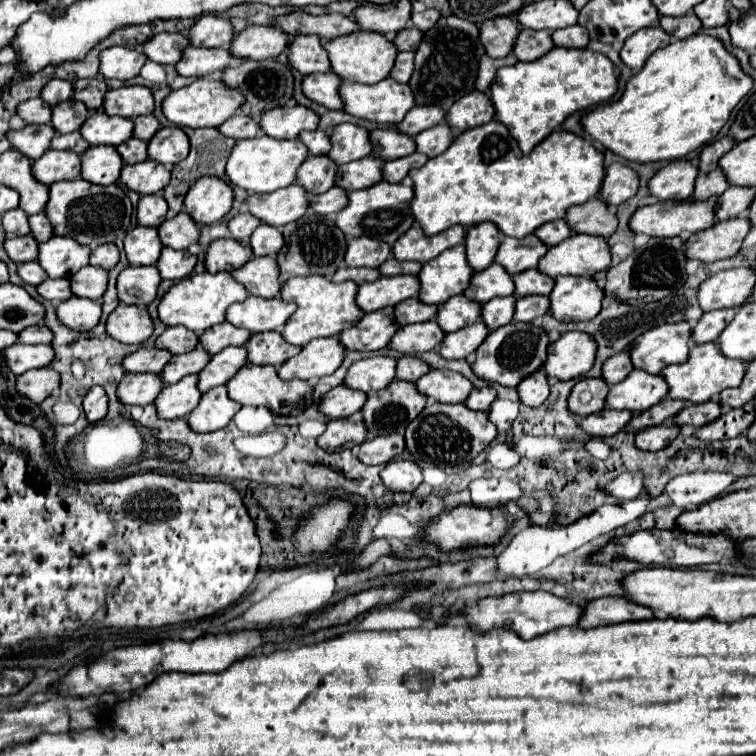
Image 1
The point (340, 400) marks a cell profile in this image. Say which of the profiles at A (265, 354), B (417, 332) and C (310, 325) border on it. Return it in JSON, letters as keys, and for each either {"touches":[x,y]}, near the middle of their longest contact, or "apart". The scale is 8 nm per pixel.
{"A":"apart","B":"apart","C":"apart"}

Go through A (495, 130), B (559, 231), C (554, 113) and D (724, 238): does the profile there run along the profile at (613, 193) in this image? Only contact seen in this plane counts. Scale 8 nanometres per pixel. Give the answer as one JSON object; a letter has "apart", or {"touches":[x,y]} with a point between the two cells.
{"A":{"touches":[601,182]},"B":"apart","C":"apart","D":"apart"}

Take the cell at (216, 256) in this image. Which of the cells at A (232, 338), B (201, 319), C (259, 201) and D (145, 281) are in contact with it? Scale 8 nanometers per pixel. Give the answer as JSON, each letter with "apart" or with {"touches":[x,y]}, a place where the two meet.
{"A":"apart","B":{"touches":[217,271]},"C":"apart","D":"apart"}

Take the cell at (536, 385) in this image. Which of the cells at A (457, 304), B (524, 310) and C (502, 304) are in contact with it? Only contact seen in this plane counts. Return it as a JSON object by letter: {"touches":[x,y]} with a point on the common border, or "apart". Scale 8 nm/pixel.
{"A":"apart","B":"apart","C":"apart"}

